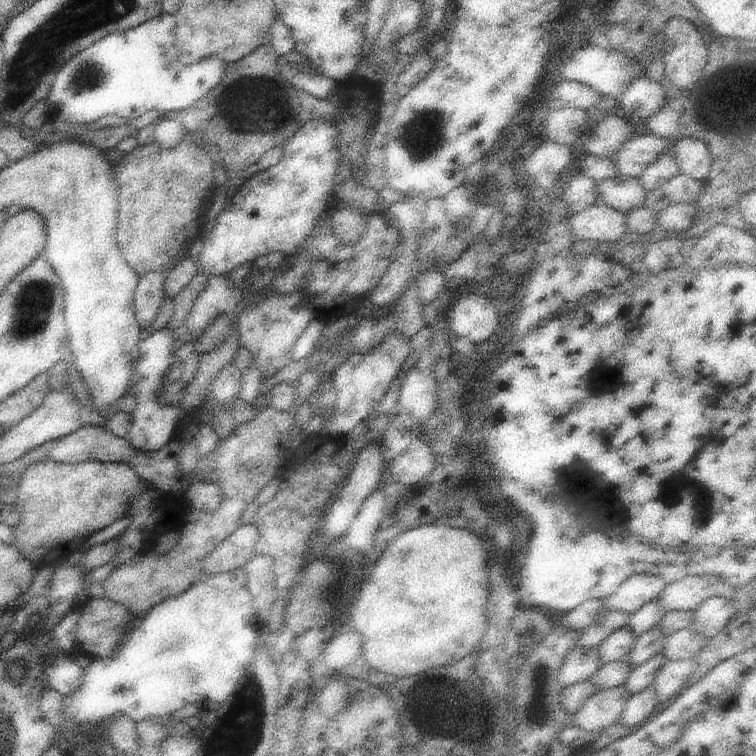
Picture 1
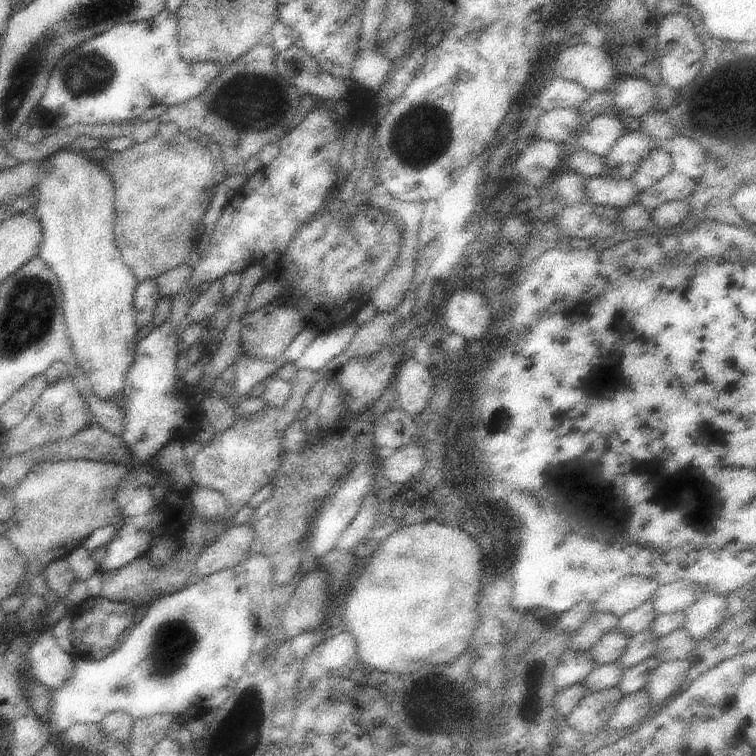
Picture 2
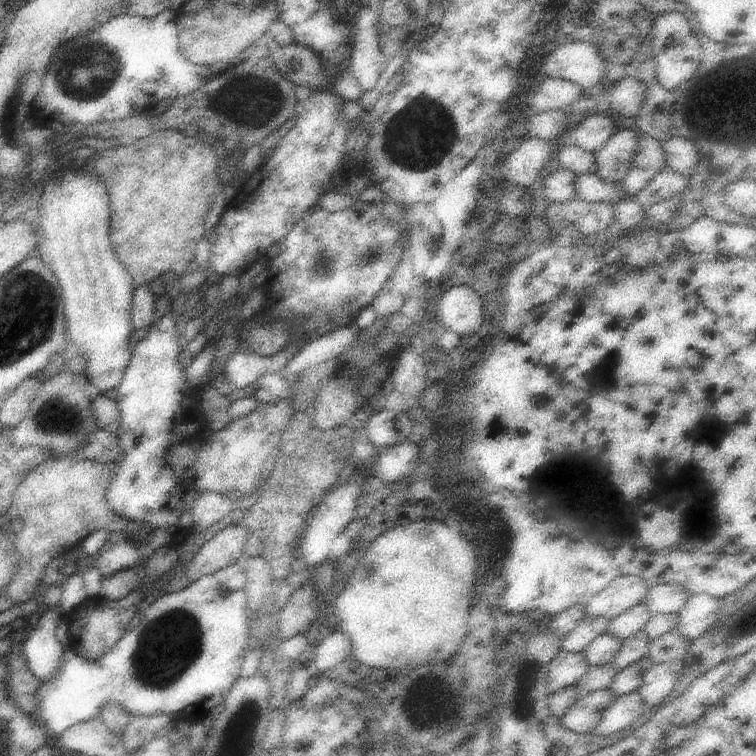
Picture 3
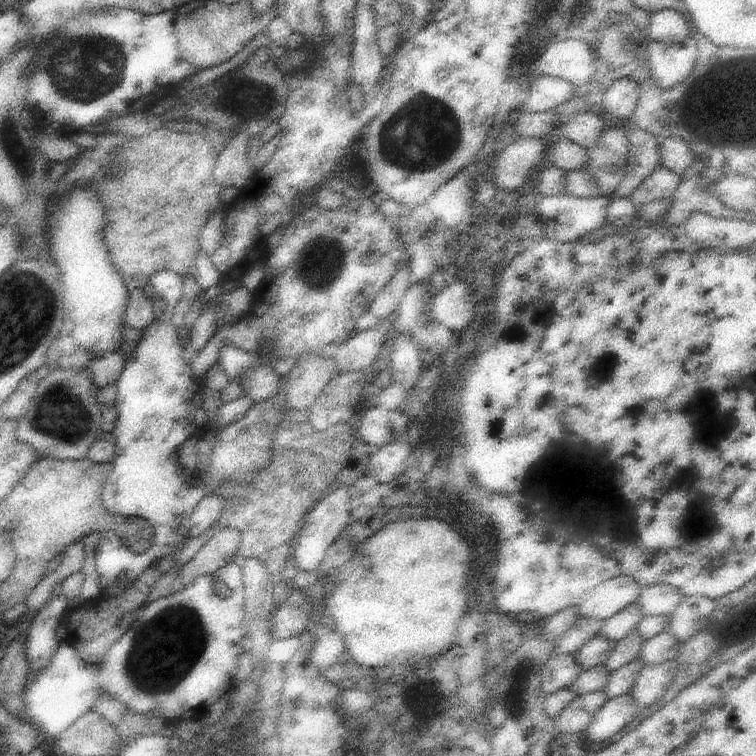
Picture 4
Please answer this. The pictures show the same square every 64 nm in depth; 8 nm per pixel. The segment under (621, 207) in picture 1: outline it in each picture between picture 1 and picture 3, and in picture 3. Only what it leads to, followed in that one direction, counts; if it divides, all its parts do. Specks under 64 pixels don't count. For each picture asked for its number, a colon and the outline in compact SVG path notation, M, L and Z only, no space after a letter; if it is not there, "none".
2: M587 178L585 182L589 198L593 204L611 206L617 210L623 210L629 204L637 204L641 200L641 190L637 190L637 184L633 178L629 180L615 180L615 178Z
3: M591 174L591 176L577 176L575 180L575 186L577 186L577 198L579 200L587 200L587 202L609 202L609 204L617 204L621 202L625 196L621 184L617 182L603 182L597 174Z

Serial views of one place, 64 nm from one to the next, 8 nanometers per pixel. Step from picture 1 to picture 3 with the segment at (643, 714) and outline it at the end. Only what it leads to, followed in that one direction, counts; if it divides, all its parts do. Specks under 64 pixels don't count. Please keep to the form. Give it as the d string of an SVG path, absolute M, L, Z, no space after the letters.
M631 692L627 696L619 696L609 708L603 710L601 722L595 728L599 736L613 736L625 728L629 728L645 710L645 702L639 692Z

